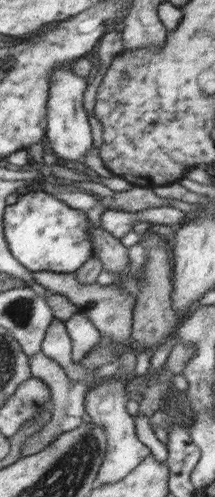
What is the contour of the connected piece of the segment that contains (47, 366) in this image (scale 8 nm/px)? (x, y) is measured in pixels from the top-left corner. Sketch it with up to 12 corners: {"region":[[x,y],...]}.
{"region":[[40,351],[31,375],[50,389],[52,413],[28,437],[22,458],[43,453],[82,425],[84,394],[93,377],[71,381]]}

